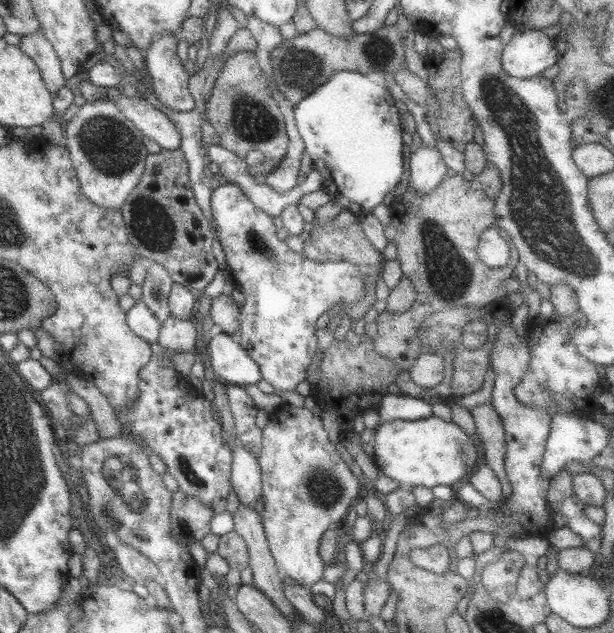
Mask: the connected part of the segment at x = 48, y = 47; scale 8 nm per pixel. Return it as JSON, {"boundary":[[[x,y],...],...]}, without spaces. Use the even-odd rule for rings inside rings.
{"boundary":[[[42,31],[20,35],[17,47],[34,62],[45,88],[50,93],[56,92],[64,86],[66,78],[62,75],[60,60],[52,45],[44,38]]]}

